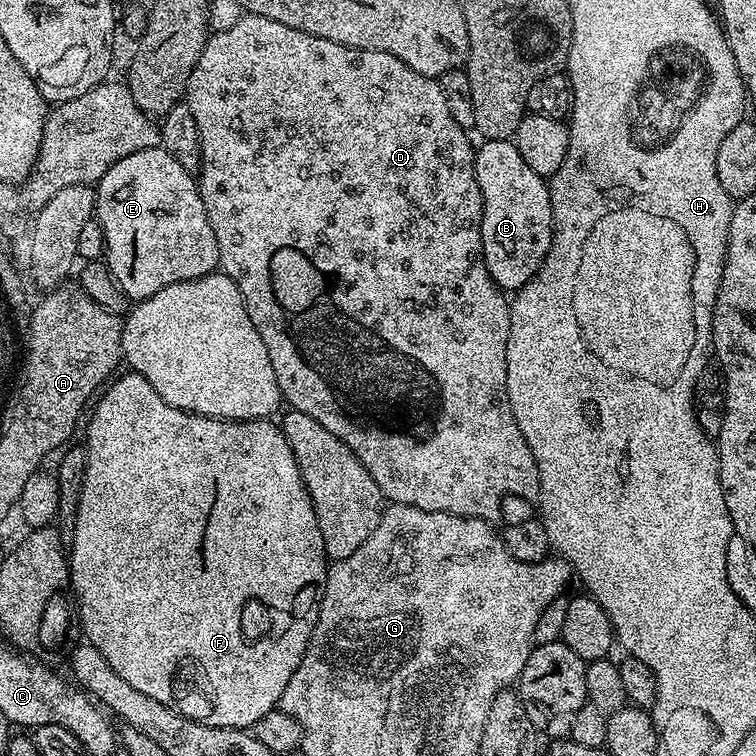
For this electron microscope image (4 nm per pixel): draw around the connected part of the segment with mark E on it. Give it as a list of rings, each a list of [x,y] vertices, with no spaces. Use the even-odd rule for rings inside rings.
[[[157,146],[126,154],[126,158],[114,162],[114,166],[106,170],[95,189],[94,219],[104,231],[106,263],[129,301],[145,300],[150,294],[158,294],[162,286],[202,278],[217,271],[220,263],[218,238],[214,238],[214,230],[210,230],[210,218],[206,218],[206,206],[200,197],[197,177],[170,158],[165,148]]]

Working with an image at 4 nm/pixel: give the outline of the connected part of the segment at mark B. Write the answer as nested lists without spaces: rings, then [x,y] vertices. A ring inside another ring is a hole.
[[[484,140],[475,149],[476,177],[482,190],[484,261],[499,288],[526,286],[542,266],[552,245],[549,181],[534,174],[512,140]]]

